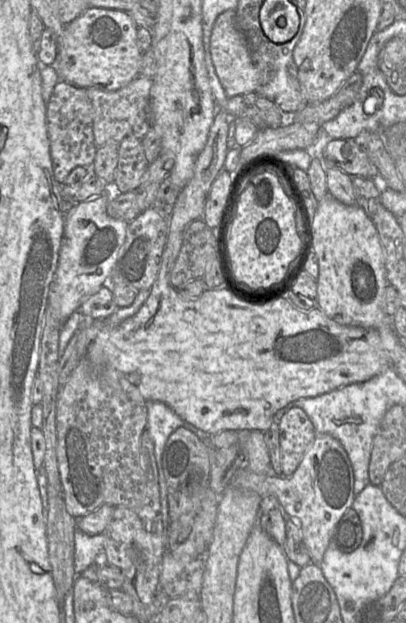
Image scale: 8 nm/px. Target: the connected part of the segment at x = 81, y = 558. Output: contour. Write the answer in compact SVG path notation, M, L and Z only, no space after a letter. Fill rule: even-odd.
M76 528L74 541L74 568L76 575L82 575L93 582L98 582L97 574L89 570L88 567L97 564L97 562L107 562L103 560L106 534L88 535Z

